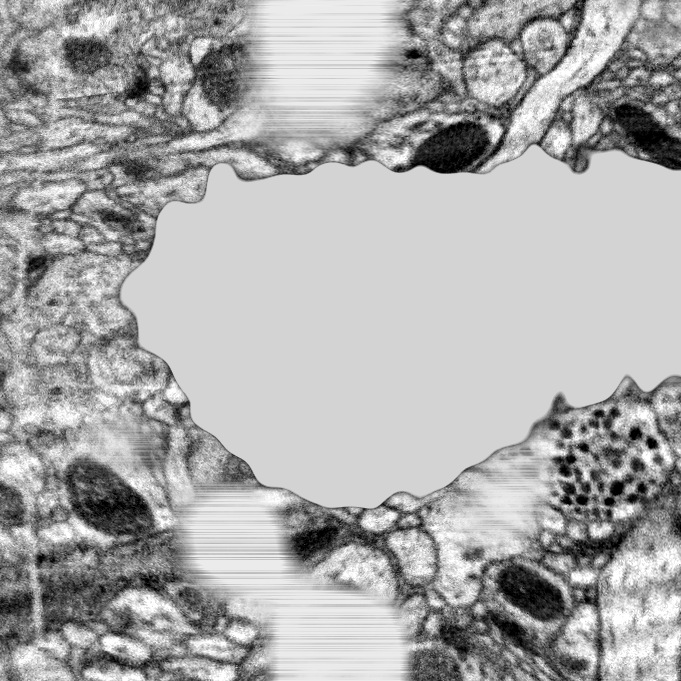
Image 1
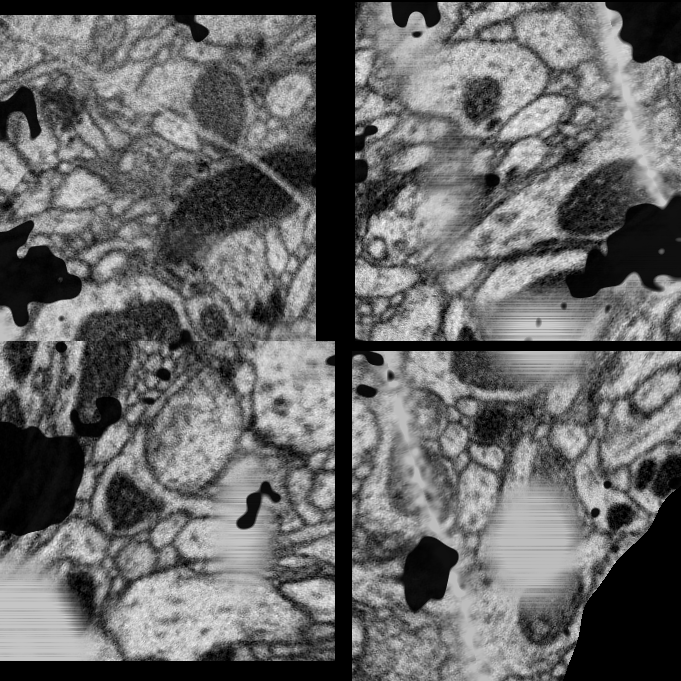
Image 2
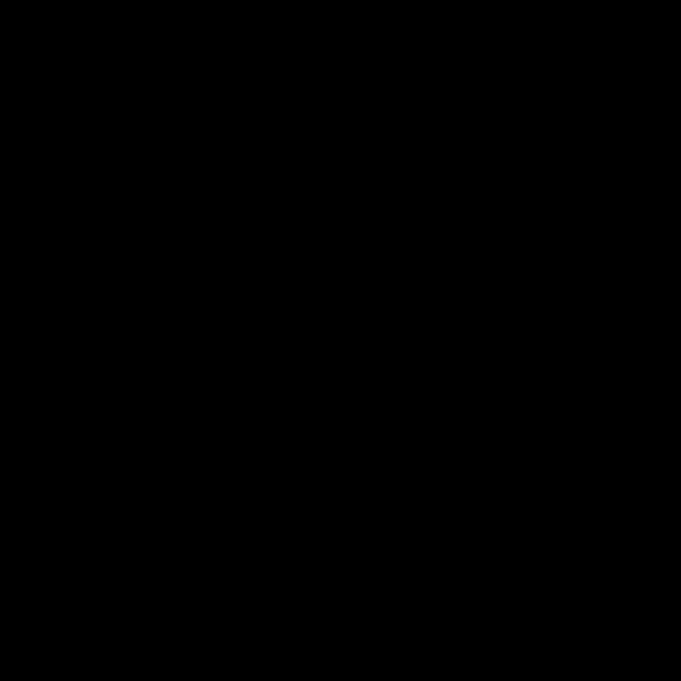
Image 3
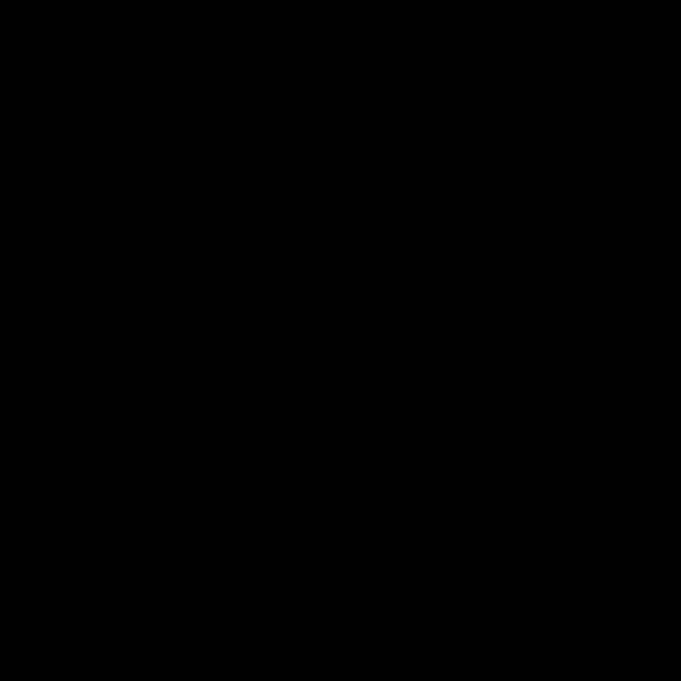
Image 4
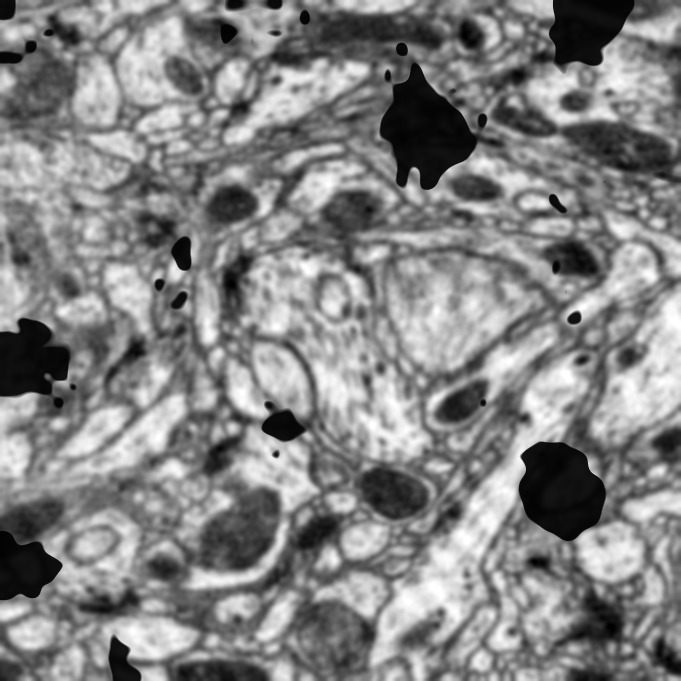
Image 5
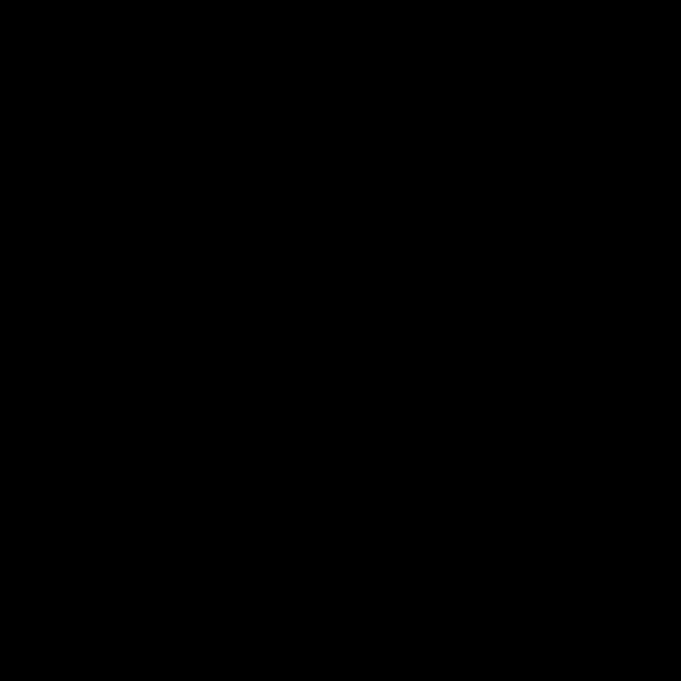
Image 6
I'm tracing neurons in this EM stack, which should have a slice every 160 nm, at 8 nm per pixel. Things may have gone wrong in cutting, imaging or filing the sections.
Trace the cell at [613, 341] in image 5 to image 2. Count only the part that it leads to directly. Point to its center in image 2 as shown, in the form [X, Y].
[135, 561]

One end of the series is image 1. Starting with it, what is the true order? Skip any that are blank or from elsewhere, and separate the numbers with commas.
1, 2, 5

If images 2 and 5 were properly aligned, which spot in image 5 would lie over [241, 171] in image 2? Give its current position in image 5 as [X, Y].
[5, 515]

